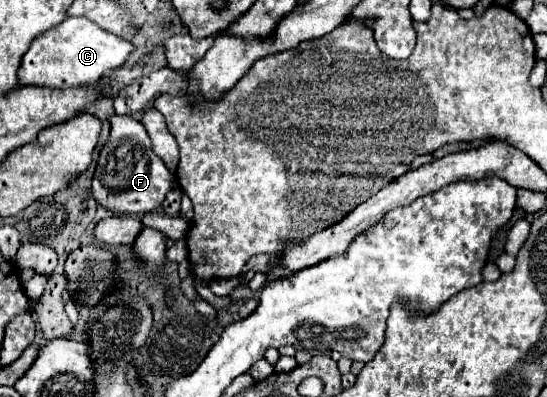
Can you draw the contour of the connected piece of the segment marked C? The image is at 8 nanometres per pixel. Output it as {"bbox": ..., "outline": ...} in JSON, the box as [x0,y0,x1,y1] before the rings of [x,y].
{"bbox":[18,17,134,89],"outline":[[[68,17],[58,27],[48,29],[32,41],[30,49],[22,57],[18,81],[20,85],[46,85],[60,89],[94,83],[110,71],[118,69],[132,51],[134,45],[130,41],[124,41],[118,35],[100,29],[92,21],[86,21],[86,17]]]}

